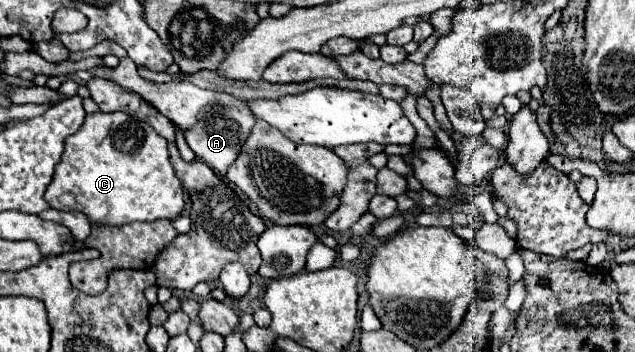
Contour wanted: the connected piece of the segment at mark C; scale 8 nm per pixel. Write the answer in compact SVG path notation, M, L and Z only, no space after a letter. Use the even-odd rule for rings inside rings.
M93 112L87 114L81 130L65 140L65 152L61 156L61 162L55 166L55 176L45 192L45 200L49 200L51 208L55 210L83 212L91 220L91 224L123 226L135 220L175 220L185 208L183 194L183 184L169 160L167 142L147 122L137 120L125 112Z

